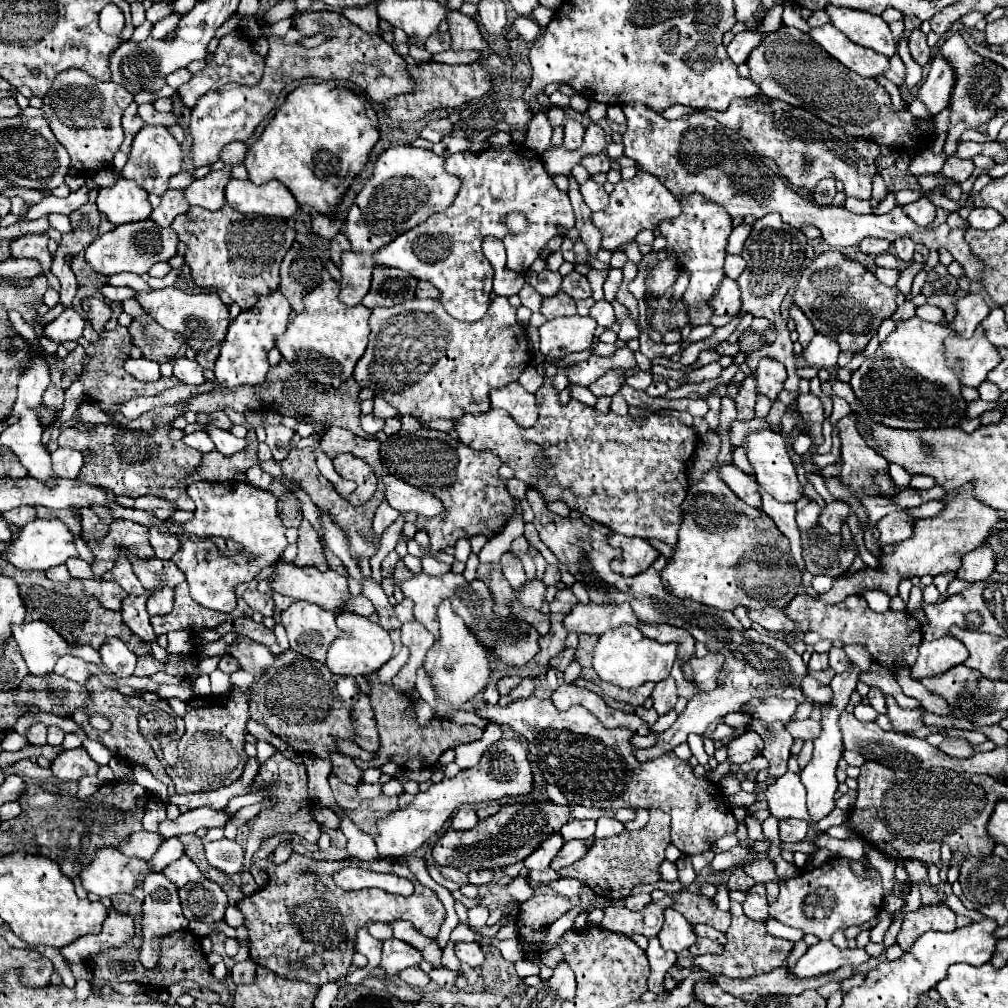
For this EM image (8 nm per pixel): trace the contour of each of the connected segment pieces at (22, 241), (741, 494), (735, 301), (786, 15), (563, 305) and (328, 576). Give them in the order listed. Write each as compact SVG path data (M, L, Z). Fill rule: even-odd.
M25 235L11 243L11 257L13 259L37 259L47 273L51 269L51 253L47 251L49 237L45 235Z
M735 465L721 467L719 475L723 477L723 481L731 487L731 491L739 499L743 499L751 507L757 507L757 509L761 507L761 493L759 493L759 485L757 485L755 479L751 479L749 475L739 471Z
M725 277L721 281L721 285L717 287L717 291L713 293L713 297L709 299L709 307L713 309L715 315L737 315L739 307L741 307L741 299L739 299L739 287L733 279Z
M789 1L789 3L785 3L785 11L783 11L783 23L785 23L787 27L797 27L799 31L809 33L809 29L811 29L811 27L807 25L807 21L803 21L803 19L801 19L799 9L801 9L801 7L793 5L791 1Z
M559 291L555 297L545 297L545 299L543 299L541 313L545 315L545 319L575 315L575 313L577 313L577 309L575 309L575 299L569 297L567 293Z
M279 559L277 563L273 563L273 567L275 567L275 573L271 577L267 577L267 581L269 581L271 589L281 595L287 595L293 599L305 599L305 601L315 603L333 613L341 613L343 603L351 599L347 579L335 571L319 571L317 567L297 567L295 563L289 563L285 559Z

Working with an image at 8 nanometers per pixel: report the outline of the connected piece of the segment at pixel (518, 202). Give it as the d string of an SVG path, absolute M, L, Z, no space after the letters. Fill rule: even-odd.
M517 143L503 145L503 147L489 147L487 151L483 151L479 155L473 155L469 151L455 153L451 157L447 157L445 167L449 173L457 175L463 181L461 191L459 191L457 199L453 201L453 205L443 213L435 213L421 225L413 227L409 233L403 233L401 237L397 237L385 249L377 251L375 265L399 267L417 279L431 281L441 291L441 303L449 315L453 315L459 321L477 321L477 319L485 317L489 301L491 301L489 295L493 291L493 267L481 251L483 239L487 235L493 235L499 241L503 241L503 245L507 249L507 269L517 271L517 273L527 273L529 267L533 265L533 261L539 257L541 249L553 237L559 235L557 225L561 225L563 229L575 227L575 215L573 215L567 193L559 191L555 187L555 183L551 181L549 173L543 167L541 157L533 151L529 151L529 155L527 155L527 149ZM515 211L523 213L527 217L527 227L523 233L511 233L509 227L505 225L505 217Z

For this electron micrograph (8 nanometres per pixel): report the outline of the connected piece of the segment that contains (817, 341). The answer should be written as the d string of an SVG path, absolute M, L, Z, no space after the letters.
M819 333L811 339L811 343L803 351L807 363L817 369L835 367L839 353L841 353L841 349L839 349L837 341L833 341L833 337L823 337Z

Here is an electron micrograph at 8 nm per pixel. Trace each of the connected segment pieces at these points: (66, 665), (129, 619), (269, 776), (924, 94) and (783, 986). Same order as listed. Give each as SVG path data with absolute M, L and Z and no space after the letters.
M73 655L59 657L59 661L55 665L55 673L57 675L65 675L67 679L71 679L75 683L81 683L81 685L85 685L89 681L89 677L91 677L87 663L83 659L73 657Z
M147 595L143 597L125 597L123 601L123 609L121 609L121 615L123 615L123 621L125 625L145 643L153 643L157 641L157 635L153 633L153 627L149 623L149 615L145 611L145 601L147 601Z
M279 751L269 757L257 777L255 777L255 783L253 783L253 789L265 789L269 795L275 795L279 797L279 803L277 807L271 807L271 809L263 809L259 815L255 815L247 827L249 827L249 837L247 837L247 845L245 845L245 860L242 867L242 883L240 885L242 892L246 895L252 895L255 891L259 890L252 874L252 857L255 851L258 850L261 839L263 837L269 837L269 835L277 835L277 833L297 833L299 837L307 839L309 843L317 843L319 841L319 823L315 823L309 815L311 811L311 799L307 795L307 773L305 773L305 765L297 765L293 763L291 759L283 757Z
M937 53L931 63L925 83L919 89L917 99L921 99L927 105L931 115L937 115L939 111L943 111L949 105L953 87L955 87L955 71L949 65L949 61L945 61L945 57L941 57L941 53Z
M847 965L847 967L841 967L833 973L821 975L821 977L811 977L811 979L797 979L795 977L793 979L789 975L789 969L775 969L771 973L749 977L749 979L729 979L729 977L717 975L715 983L721 985L721 989L725 989L725 993L735 995L741 1001L757 1001L759 997L765 997L765 995L777 995L777 993L797 995L807 989L819 989L827 981L841 983L841 981L853 977L855 973L857 973L857 969Z

